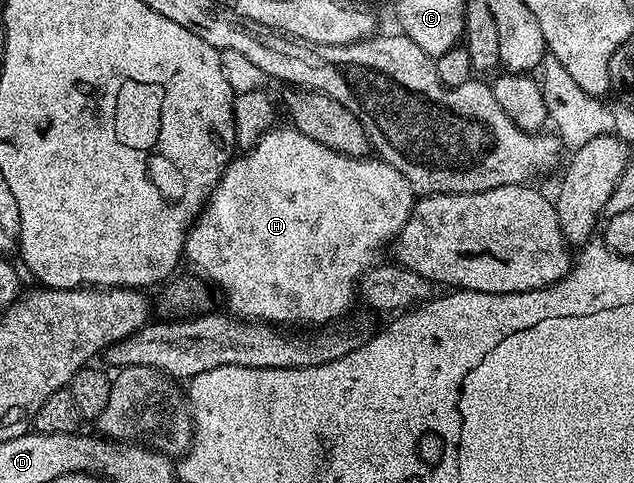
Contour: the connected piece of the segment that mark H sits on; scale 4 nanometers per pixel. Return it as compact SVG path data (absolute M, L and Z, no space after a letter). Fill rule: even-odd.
M294 128L280 129L267 130L258 140L258 144L254 144L251 150L243 151L239 156L233 157L232 161L224 167L220 183L212 190L207 204L204 205L204 209L188 232L188 238L184 242L184 258L192 265L191 273L195 277L213 287L216 285L224 293L224 298L228 301L226 310L229 315L254 322L267 322L277 328L293 328L292 326L324 328L335 323L332 322L335 318L342 317L352 305L357 304L357 286L360 278L381 261L380 253L383 252L384 245L387 242L389 245L406 224L406 220L412 214L414 191L406 176L402 176L402 172L398 172L391 164L379 157L347 158L345 154L326 148L326 144L318 144L318 140L310 140L310 136Z

